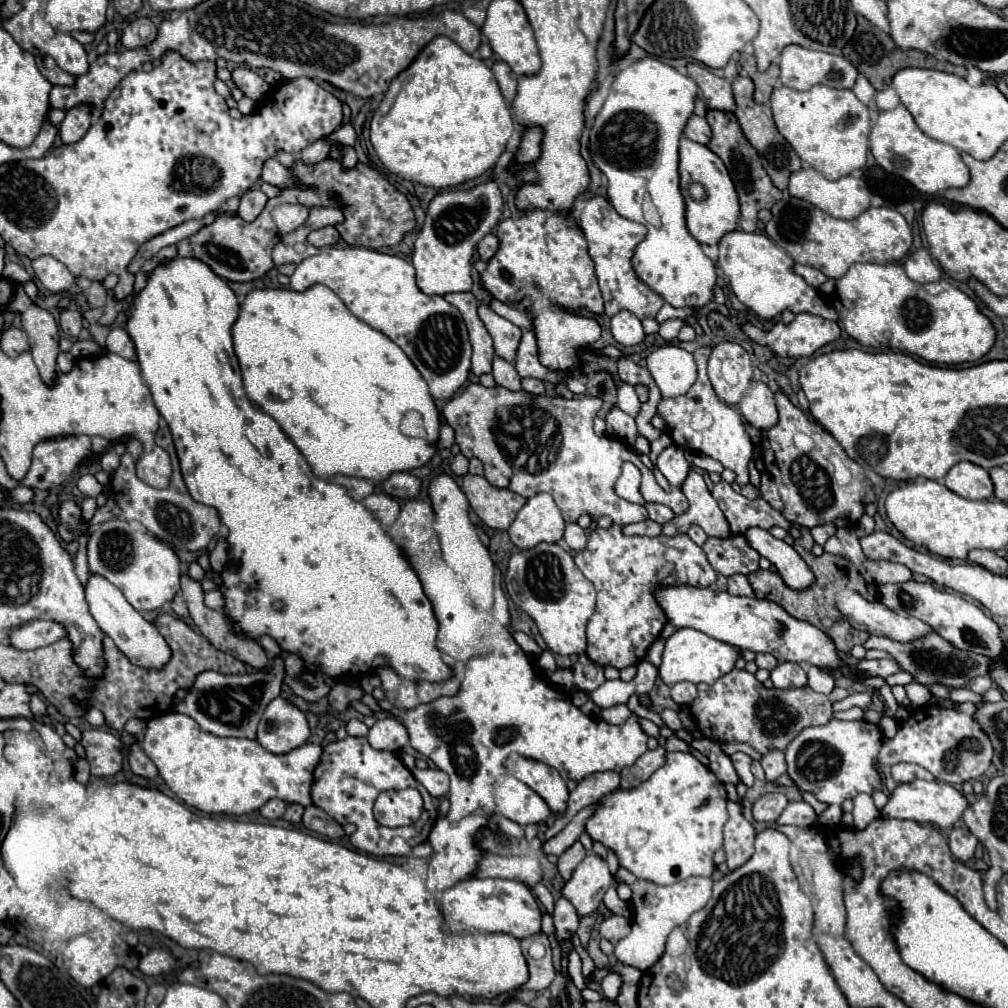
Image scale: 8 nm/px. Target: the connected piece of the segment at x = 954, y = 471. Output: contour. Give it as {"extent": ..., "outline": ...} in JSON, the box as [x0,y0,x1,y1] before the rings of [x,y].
{"extent":[944,462,994,500],"outline":[[[972,462],[954,464],[948,470],[944,484],[950,490],[954,490],[958,496],[968,500],[988,500],[994,496],[994,488],[988,472]]]}

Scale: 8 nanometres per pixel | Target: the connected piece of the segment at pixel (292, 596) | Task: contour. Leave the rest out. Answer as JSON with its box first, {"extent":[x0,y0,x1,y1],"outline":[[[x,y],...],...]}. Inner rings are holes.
{"extent":[126,256,452,682],"outline":[[[176,256],[174,260],[158,266],[150,274],[146,288],[134,298],[130,308],[132,310],[130,310],[130,316],[126,322],[128,334],[134,340],[134,346],[138,352],[142,378],[146,380],[146,384],[154,396],[154,404],[156,404],[158,412],[164,416],[164,420],[170,426],[186,488],[190,490],[190,496],[196,502],[202,502],[206,506],[212,506],[214,510],[218,510],[222,524],[228,526],[226,542],[230,542],[230,566],[226,566],[226,570],[222,570],[222,574],[220,574],[222,584],[218,586],[218,590],[224,596],[226,604],[222,610],[230,618],[234,632],[238,636],[246,636],[246,638],[254,638],[254,640],[258,640],[264,634],[272,636],[284,652],[298,654],[308,670],[320,670],[322,674],[328,674],[334,680],[342,678],[342,676],[352,676],[352,678],[360,676],[362,678],[364,674],[370,674],[378,666],[380,668],[392,668],[400,678],[408,678],[412,682],[418,682],[418,680],[442,682],[442,680],[450,678],[452,670],[450,670],[450,666],[446,666],[446,662],[442,662],[442,652],[436,646],[438,620],[434,616],[432,602],[424,594],[422,582],[420,582],[418,574],[414,572],[414,568],[410,566],[410,560],[406,558],[404,550],[392,540],[388,530],[370,514],[370,510],[366,510],[366,506],[362,506],[360,502],[356,502],[354,498],[348,496],[344,486],[316,478],[312,474],[308,462],[304,460],[304,456],[298,452],[298,448],[292,444],[292,440],[282,432],[278,422],[248,400],[248,396],[244,392],[244,384],[242,384],[238,358],[234,354],[232,334],[230,334],[230,330],[234,326],[234,318],[238,318],[238,300],[236,300],[234,292],[228,288],[228,284],[220,276],[216,276],[204,262],[198,262],[194,258]],[[272,600],[278,600],[276,601],[276,608],[282,608],[282,610],[270,608]]]}

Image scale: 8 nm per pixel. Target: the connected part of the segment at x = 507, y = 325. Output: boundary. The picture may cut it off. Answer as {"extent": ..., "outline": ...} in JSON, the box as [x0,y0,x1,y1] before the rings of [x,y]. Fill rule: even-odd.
{"extent":[478,304,522,362],"outline":[[[480,304],[478,306],[478,316],[482,318],[488,334],[494,340],[494,350],[500,358],[514,362],[516,358],[516,350],[518,350],[518,342],[522,338],[522,330],[518,326],[514,326],[512,322],[508,322],[506,318],[498,316],[496,312],[490,310],[490,306]]]}

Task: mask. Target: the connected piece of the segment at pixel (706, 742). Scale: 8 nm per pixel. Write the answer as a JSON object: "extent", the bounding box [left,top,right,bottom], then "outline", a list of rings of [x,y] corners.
{"extent":[690,738,722,780],"outline":[[[704,738],[704,740],[694,740],[690,742],[690,746],[694,750],[698,750],[700,754],[704,754],[708,760],[710,760],[710,770],[722,780],[722,748],[718,742],[710,740],[710,738]]]}

